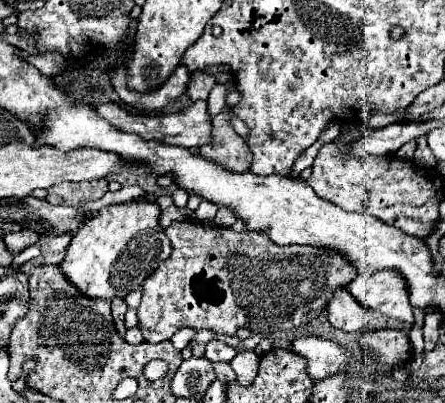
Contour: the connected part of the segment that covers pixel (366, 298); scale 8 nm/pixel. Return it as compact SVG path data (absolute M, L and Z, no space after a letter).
M384 268L372 276L358 276L346 288L366 308L378 310L396 320L414 324L406 278L398 270Z

